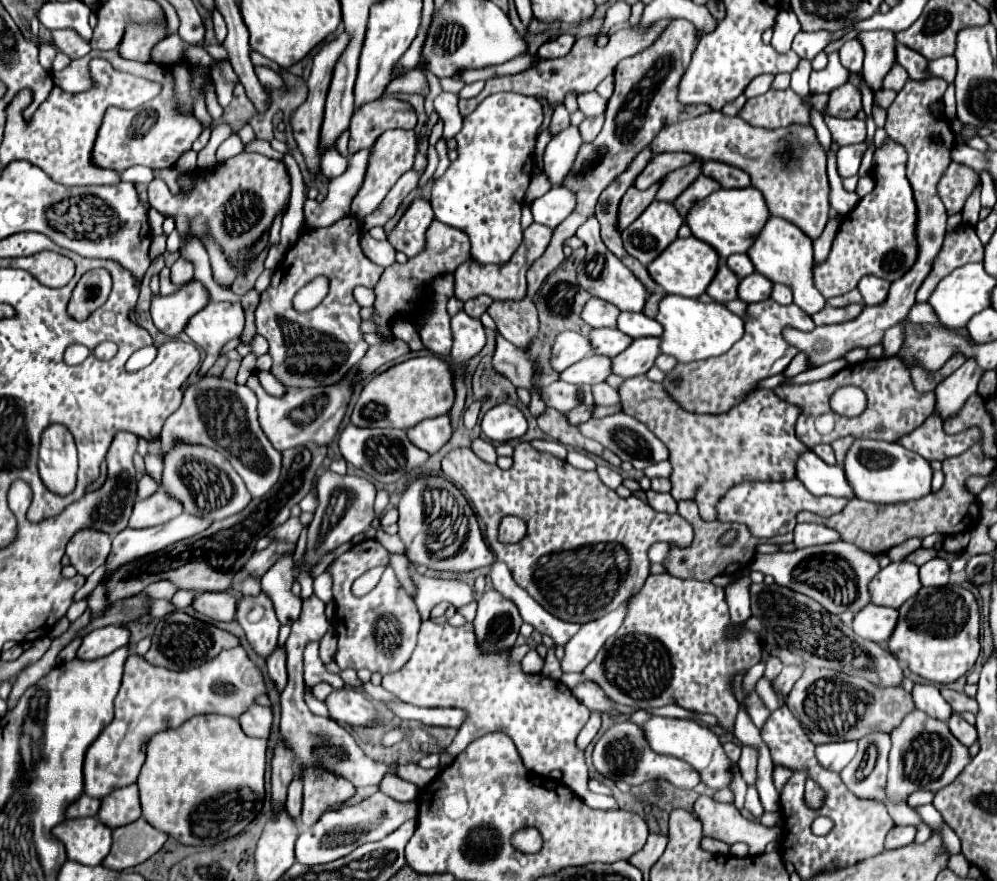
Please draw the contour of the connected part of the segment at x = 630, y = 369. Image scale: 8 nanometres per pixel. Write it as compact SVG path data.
M658 337L634 339L622 353L618 353L612 359L612 373L622 379L648 373L648 369L654 365L654 361L660 353L658 341L660 341Z

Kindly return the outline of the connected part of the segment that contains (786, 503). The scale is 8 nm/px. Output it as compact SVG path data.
M798 479L788 481L742 481L740 485L734 485L720 497L716 505L716 521L724 523L744 523L754 537L768 539L782 533L790 533L796 525L796 513L800 511L812 511L820 517L830 517L844 509L848 503L846 497L816 497L806 487L800 485Z

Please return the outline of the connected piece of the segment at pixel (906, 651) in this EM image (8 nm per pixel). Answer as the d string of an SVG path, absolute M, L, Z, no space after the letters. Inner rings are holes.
M956 585L922 587L898 609L894 633L888 639L888 651L908 665L908 669L930 683L952 683L972 669L980 653L980 623L976 597Z

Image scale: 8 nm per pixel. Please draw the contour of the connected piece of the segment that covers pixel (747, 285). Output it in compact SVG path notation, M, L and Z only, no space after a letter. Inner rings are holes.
M760 273L744 277L738 285L738 299L744 303L764 301L766 297L770 297L770 293L772 293L772 283Z

